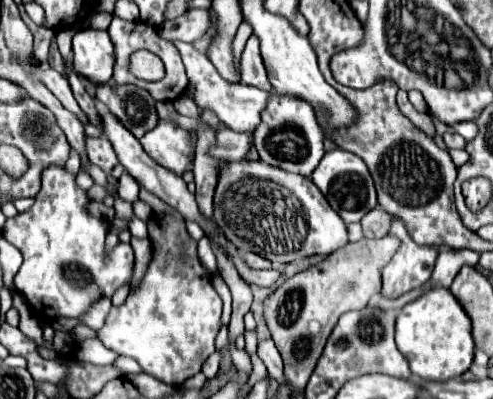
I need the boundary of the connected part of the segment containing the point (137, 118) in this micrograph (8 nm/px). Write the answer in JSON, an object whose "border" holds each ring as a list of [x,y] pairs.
{"border":[[[114,81],[96,87],[96,97],[124,123],[136,139],[156,127],[158,115],[152,95],[136,85],[118,85]]]}

